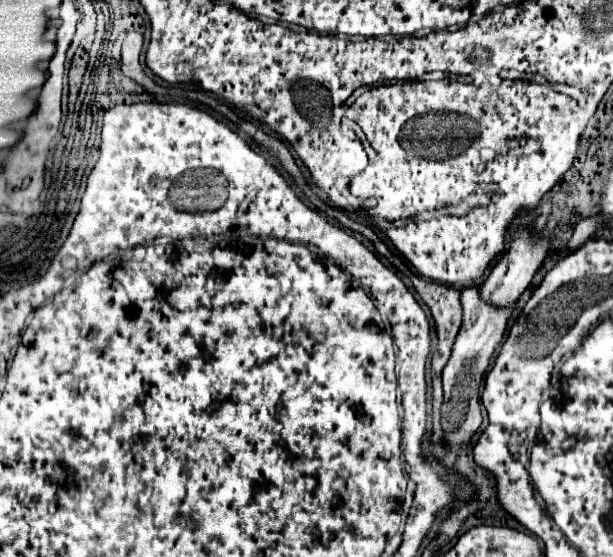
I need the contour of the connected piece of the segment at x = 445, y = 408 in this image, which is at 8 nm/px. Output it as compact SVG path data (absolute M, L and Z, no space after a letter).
M464 288L460 292L460 304L462 304L462 326L460 326L460 332L452 346L452 354L442 370L444 400L442 400L440 422L442 422L442 430L444 430L444 442L448 448L458 448L458 446L468 444L472 434L482 424L480 386L482 386L484 374L490 366L490 360L494 358L496 348L504 340L506 322L514 310L514 304L508 308L494 308L492 304L480 300L478 288Z

